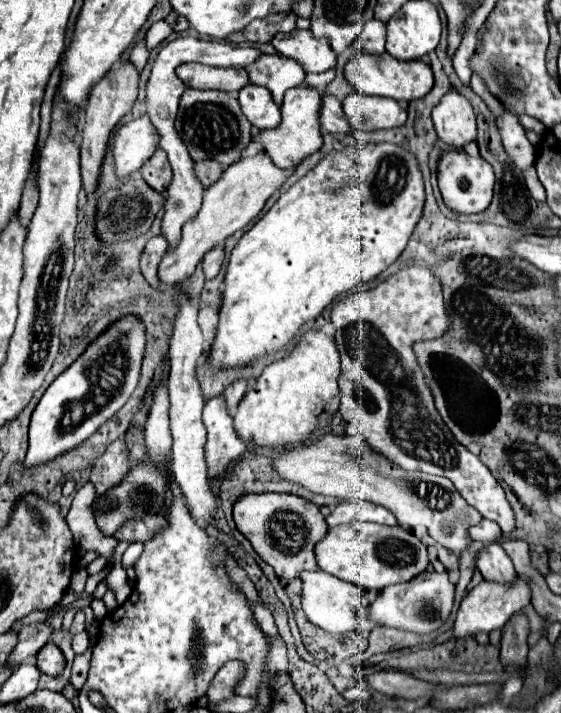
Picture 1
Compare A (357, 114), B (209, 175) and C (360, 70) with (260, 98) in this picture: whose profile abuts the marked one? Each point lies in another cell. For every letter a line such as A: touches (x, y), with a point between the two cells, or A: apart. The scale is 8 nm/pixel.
A: apart
B: apart
C: apart

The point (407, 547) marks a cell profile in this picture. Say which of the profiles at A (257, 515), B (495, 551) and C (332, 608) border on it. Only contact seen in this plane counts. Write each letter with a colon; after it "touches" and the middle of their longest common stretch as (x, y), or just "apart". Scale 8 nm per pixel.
A: touches (315, 546)
B: apart
C: touches (341, 579)

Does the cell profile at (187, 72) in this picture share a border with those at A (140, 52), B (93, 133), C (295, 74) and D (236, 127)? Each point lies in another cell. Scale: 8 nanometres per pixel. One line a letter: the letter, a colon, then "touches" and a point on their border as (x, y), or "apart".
A: apart
B: apart
C: touches (248, 75)
D: touches (211, 89)

